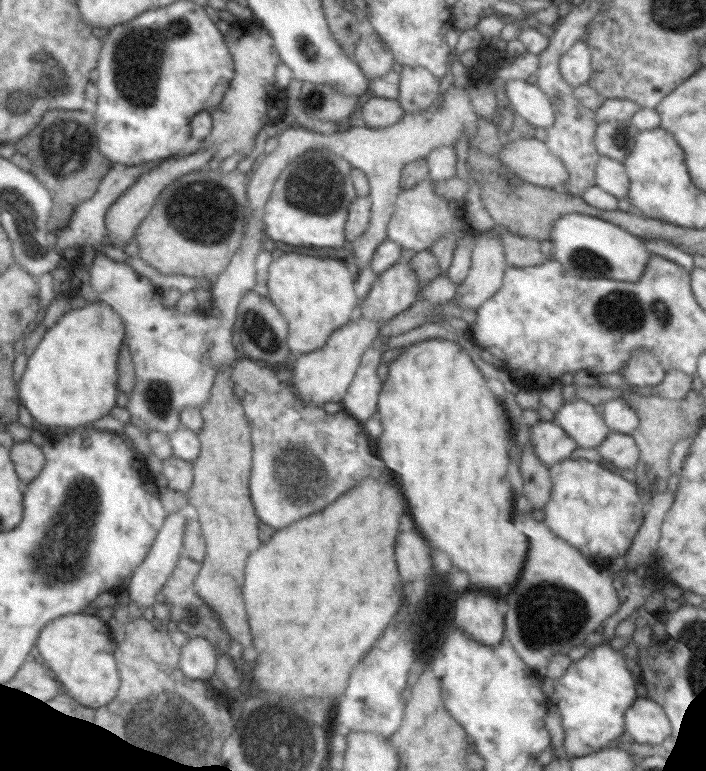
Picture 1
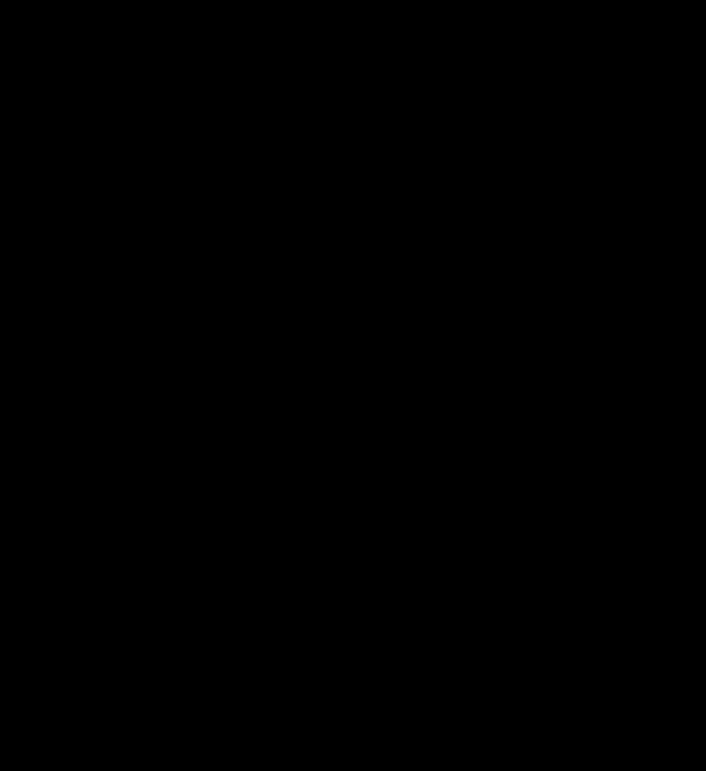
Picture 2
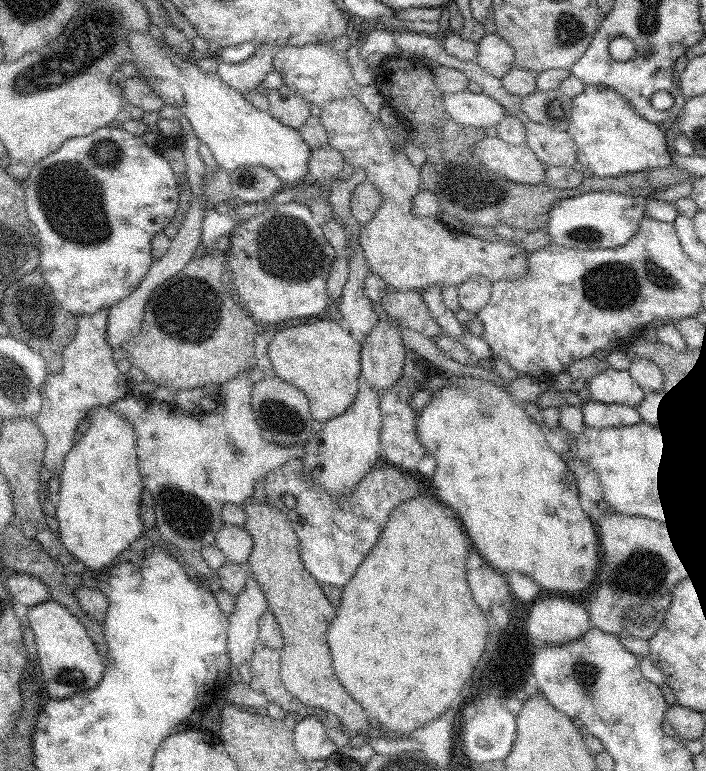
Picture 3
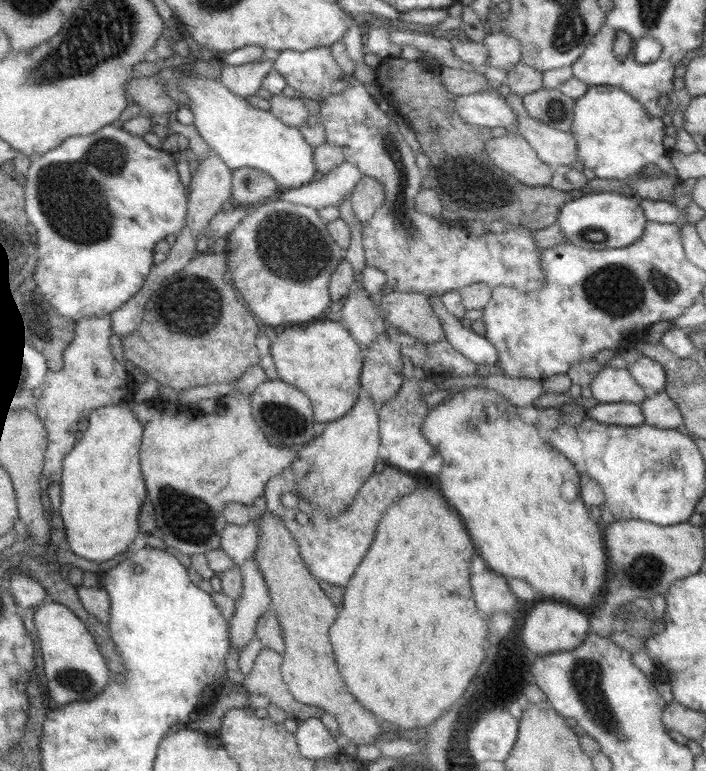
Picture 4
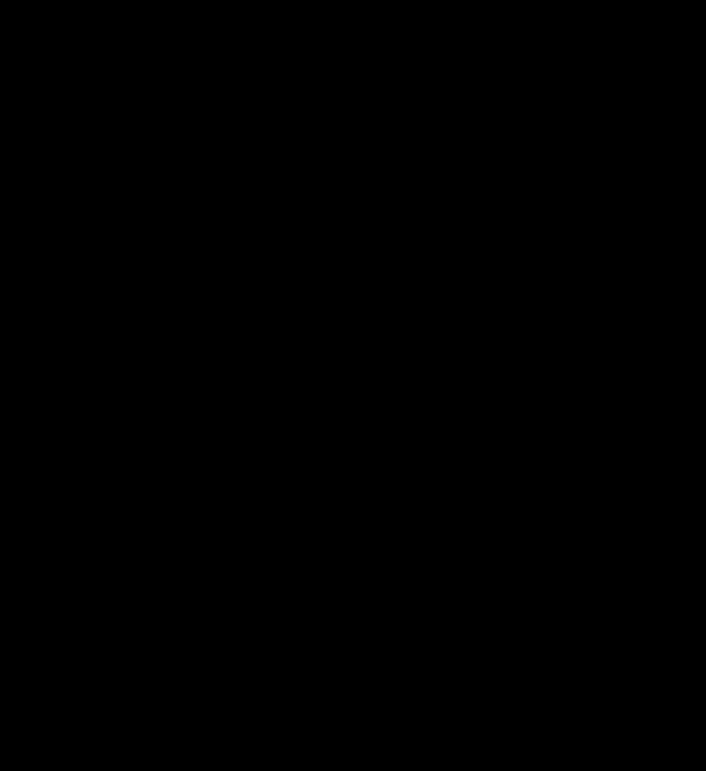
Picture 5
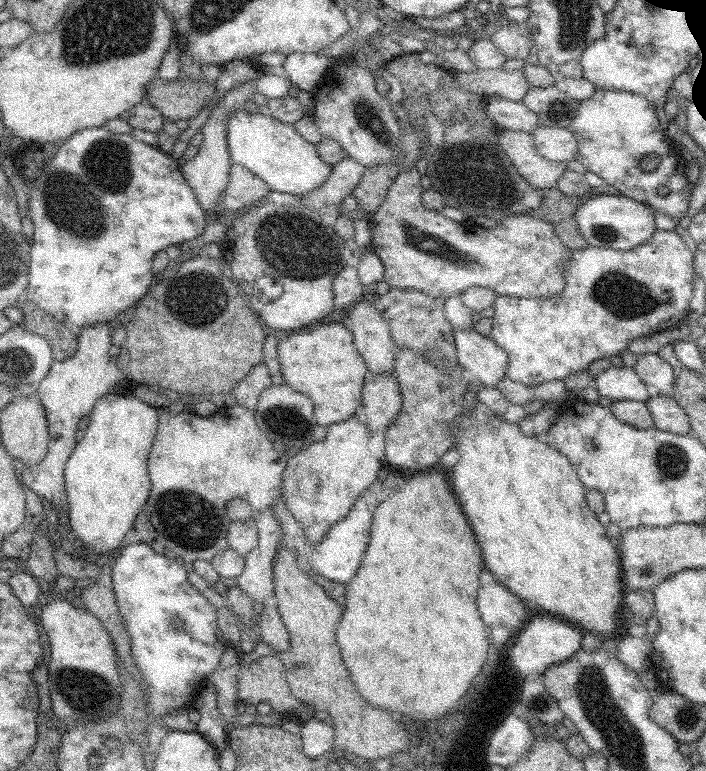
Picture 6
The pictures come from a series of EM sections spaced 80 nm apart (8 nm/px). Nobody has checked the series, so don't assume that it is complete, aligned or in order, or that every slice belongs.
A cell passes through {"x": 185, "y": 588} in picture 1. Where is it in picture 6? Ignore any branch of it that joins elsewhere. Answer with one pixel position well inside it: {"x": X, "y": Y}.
{"x": 264, "y": 681}

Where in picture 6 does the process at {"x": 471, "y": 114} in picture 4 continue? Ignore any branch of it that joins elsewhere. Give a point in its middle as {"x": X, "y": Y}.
{"x": 510, "y": 115}

